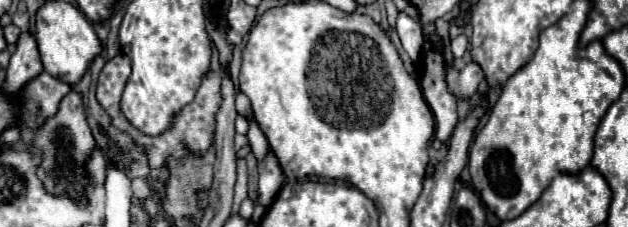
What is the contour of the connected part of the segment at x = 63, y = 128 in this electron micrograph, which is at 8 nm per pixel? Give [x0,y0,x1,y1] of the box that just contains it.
[33,90,97,206]

